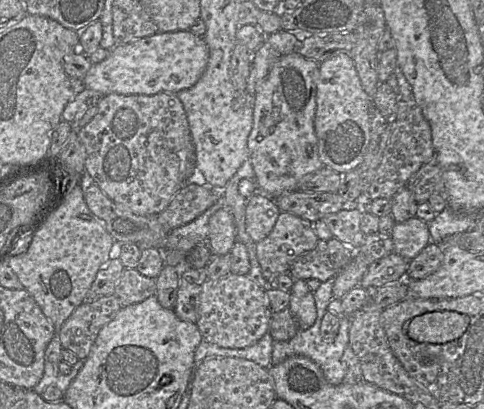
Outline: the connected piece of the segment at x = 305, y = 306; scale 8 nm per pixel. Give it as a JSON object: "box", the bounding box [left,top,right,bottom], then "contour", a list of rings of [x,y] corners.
{"box":[289,280,317,330],"contour":[[[295,280],[290,293],[289,309],[299,328],[307,330],[315,323],[317,318],[314,292],[309,289],[305,280]]]}

